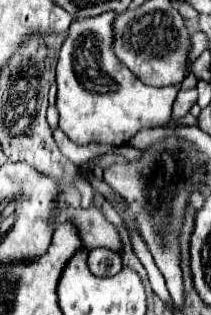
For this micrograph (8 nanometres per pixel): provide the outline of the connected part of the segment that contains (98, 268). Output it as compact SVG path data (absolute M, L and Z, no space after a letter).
M91 250L87 264L95 276L113 276L121 270L119 254L113 254L111 250Z

